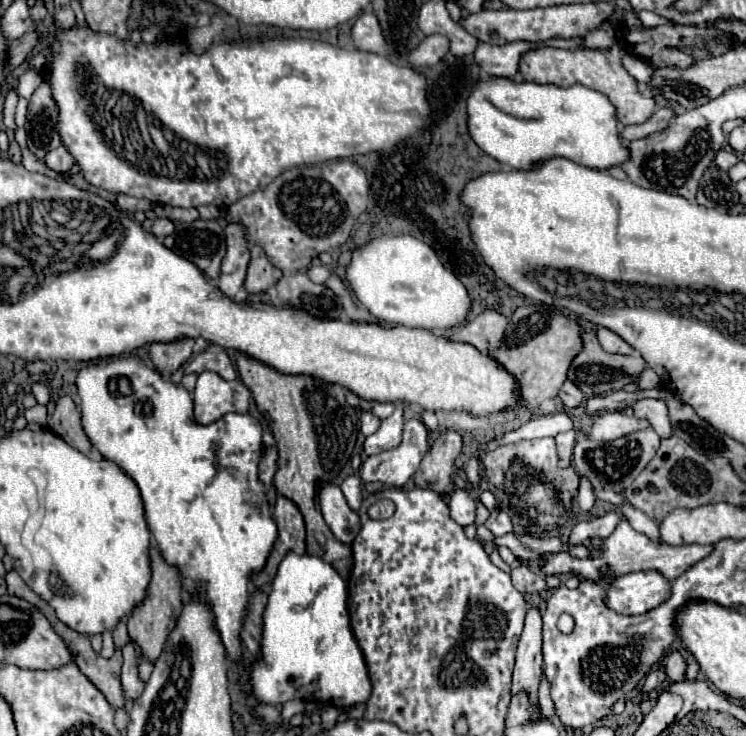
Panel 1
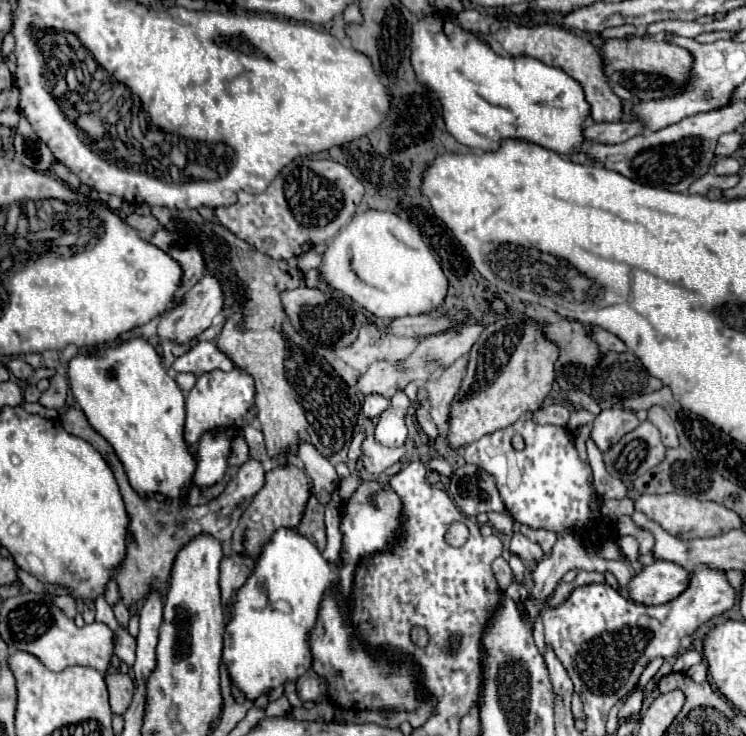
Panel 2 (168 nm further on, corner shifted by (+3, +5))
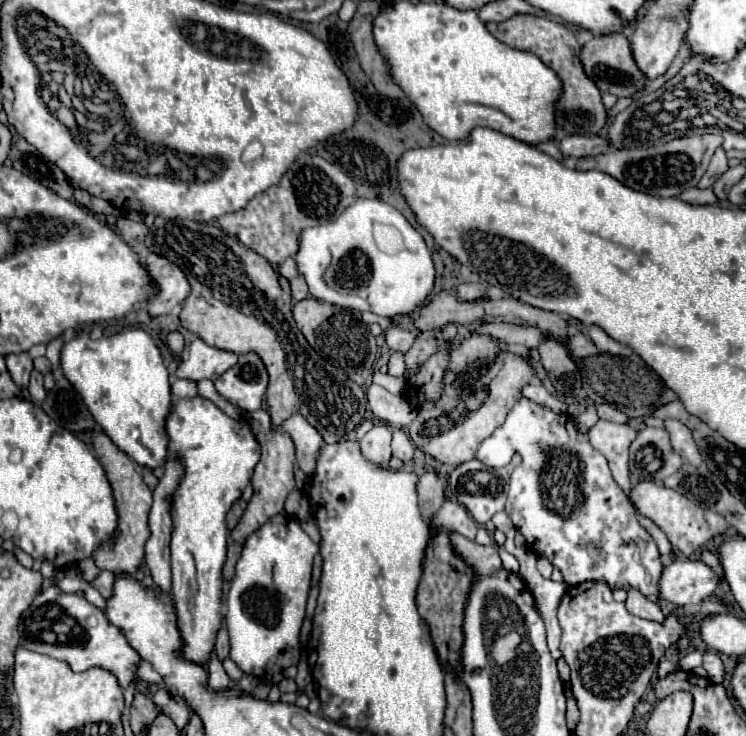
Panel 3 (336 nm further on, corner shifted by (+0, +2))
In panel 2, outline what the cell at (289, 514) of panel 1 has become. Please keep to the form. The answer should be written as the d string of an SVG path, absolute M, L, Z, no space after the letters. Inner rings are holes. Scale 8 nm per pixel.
M282 463L270 471L266 471L266 483L264 487L252 497L250 505L244 509L238 527L232 535L232 551L240 551L244 555L250 555L252 559L258 557L262 545L266 545L272 537L272 533L280 527L296 527L302 519L304 507L308 497L312 495L310 481L306 473L294 465L294 463Z

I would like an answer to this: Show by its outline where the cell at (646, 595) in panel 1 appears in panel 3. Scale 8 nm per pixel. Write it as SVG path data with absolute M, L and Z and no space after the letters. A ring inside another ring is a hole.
M675 560L663 568L659 600L677 608L697 606L717 590L719 578L701 560Z

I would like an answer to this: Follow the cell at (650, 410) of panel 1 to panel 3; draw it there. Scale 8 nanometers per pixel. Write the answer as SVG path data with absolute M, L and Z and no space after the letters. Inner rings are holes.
M665 420L665 426L667 434L671 436L671 446L673 450L687 462L691 462L693 466L699 466L701 464L701 454L699 454L699 448L695 446L693 438L691 438L691 430L681 424L679 420Z

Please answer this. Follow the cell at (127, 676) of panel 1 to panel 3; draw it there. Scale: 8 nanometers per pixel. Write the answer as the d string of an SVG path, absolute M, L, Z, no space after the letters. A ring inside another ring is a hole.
M103 570L101 576L99 576L95 582L91 582L91 584L93 584L105 598L111 598L111 596L113 596L113 582L115 582L115 576L113 576L111 572Z

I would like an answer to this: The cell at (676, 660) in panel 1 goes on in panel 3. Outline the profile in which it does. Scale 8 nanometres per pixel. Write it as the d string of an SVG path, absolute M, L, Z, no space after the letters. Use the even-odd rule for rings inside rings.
M705 652L703 654L703 668L711 676L711 680L715 680L715 682L723 680L723 662L721 662L721 658L717 654Z

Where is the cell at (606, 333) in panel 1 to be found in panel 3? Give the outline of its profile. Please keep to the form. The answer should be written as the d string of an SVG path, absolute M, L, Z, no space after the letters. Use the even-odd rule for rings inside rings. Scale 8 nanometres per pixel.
M591 326L589 328L589 336L591 340L595 342L595 346L603 352L609 352L609 354L617 354L617 356L629 356L631 354L631 348L615 342L611 336L607 336L599 326Z

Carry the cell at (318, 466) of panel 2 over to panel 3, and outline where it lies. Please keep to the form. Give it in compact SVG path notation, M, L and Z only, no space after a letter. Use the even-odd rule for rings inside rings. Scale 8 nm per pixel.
M293 414L287 422L283 422L283 426L273 427L273 430L276 432L280 432L280 430L281 432L287 432L293 438L295 450L297 450L299 468L307 476L313 476L319 452L325 446L321 434L301 414Z

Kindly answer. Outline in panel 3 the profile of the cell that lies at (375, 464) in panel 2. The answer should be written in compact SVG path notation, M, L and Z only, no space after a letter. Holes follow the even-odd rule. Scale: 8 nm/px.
M377 424L373 426L373 430L369 430L361 440L361 452L363 456L379 466L389 466L391 460L391 432L387 430L385 424Z

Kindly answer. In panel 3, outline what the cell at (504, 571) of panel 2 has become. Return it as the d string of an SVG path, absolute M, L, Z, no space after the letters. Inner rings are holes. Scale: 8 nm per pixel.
M451 534L451 544L455 548L455 552L473 566L473 570L481 576L491 576L495 572L501 570L501 558L495 550L495 546L479 546L467 538L463 538L461 534Z

